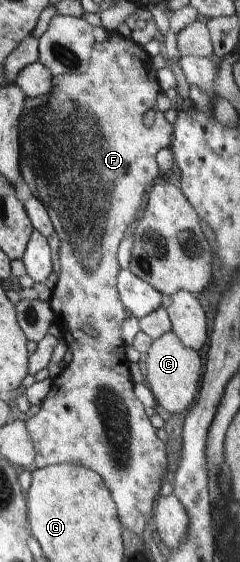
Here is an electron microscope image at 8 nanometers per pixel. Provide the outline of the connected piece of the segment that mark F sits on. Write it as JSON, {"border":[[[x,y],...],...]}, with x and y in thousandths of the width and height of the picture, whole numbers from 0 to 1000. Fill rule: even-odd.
{"border":[[[458,57],[442,73],[429,77],[396,75],[383,80],[363,130],[350,130],[350,133],[292,130],[292,133],[225,135],[217,149],[229,162],[204,169],[175,169],[158,174],[113,173],[113,176],[100,176],[100,196],[96,203],[83,205],[79,221],[83,308],[92,308],[100,324],[125,335],[133,347],[167,358],[171,365],[192,368],[192,377],[250,423],[250,486],[242,486],[242,500],[208,516],[208,527],[196,534],[208,539],[208,546],[217,546],[217,553],[225,553],[225,560],[233,560],[229,577],[254,591],[254,600],[292,625],[300,625],[304,642],[283,649],[263,649],[258,660],[217,676],[217,692],[200,696],[200,703],[167,719],[167,731],[142,742],[117,746],[104,756],[142,792],[150,810],[146,833],[183,833],[250,824],[300,824],[304,827],[342,827],[400,838],[433,856],[483,899],[492,923],[525,952],[533,952],[533,941],[583,952],[600,945],[600,934],[613,938],[629,923],[642,884],[650,879],[667,879],[667,870],[675,870],[671,851],[679,845],[688,849],[700,845],[700,813],[692,813],[692,788],[658,779],[650,772],[654,763],[633,756],[625,742],[608,738],[600,721],[592,721],[558,699],[563,681],[546,674],[538,641],[529,639],[521,612],[504,600],[504,580],[517,568],[550,562],[517,550],[517,543],[500,539],[500,528],[492,528],[488,491],[504,479],[492,470],[488,447],[508,425],[517,425],[517,413],[533,407],[533,402],[588,384],[608,345],[633,331],[633,322],[671,310],[650,288],[650,276],[671,265],[713,263],[721,254],[721,222],[692,215],[692,208],[667,198],[642,198],[650,212],[642,212],[633,224],[608,226],[600,222],[600,201],[625,198],[625,194],[658,194],[650,190],[654,173],[658,165],[671,164],[654,148],[650,125],[638,119],[638,105],[600,91],[596,84],[583,84],[550,69],[500,62],[492,57]],[[342,578],[388,580],[408,591],[408,598],[375,600],[375,596],[350,593],[338,585]]]}

